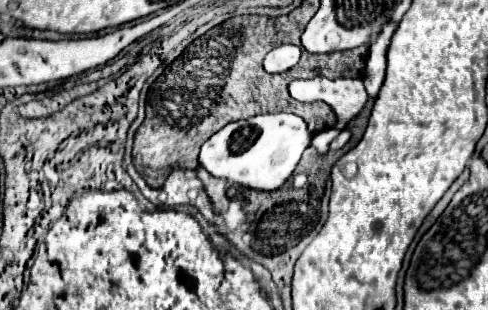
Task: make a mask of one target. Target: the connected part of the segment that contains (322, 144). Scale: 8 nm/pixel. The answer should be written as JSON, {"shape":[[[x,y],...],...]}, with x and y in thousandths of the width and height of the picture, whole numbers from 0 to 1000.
{"shape":[[[672,413],[658,426],[643,432],[637,468],[650,484],[656,497],[666,497],[674,481],[674,445],[691,439],[691,419],[684,413]]]}

